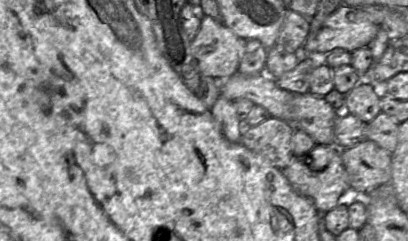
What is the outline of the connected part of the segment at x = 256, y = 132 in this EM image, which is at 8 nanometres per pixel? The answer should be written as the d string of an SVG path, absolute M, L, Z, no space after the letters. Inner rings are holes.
M270 116L258 125L245 127L239 143L282 170L294 158L291 151L293 132L288 122Z

